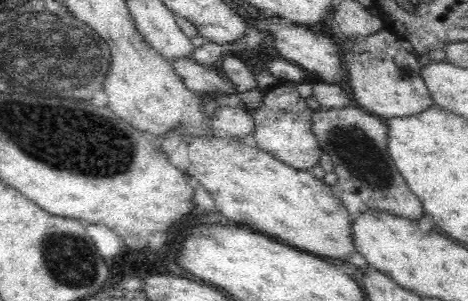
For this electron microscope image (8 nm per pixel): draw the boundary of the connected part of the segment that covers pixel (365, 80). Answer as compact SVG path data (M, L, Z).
M387 28L367 37L346 36L336 42L347 68L345 80L351 87L355 105L385 119L415 115L431 106L440 108L435 105L423 81L418 55L398 45Z

